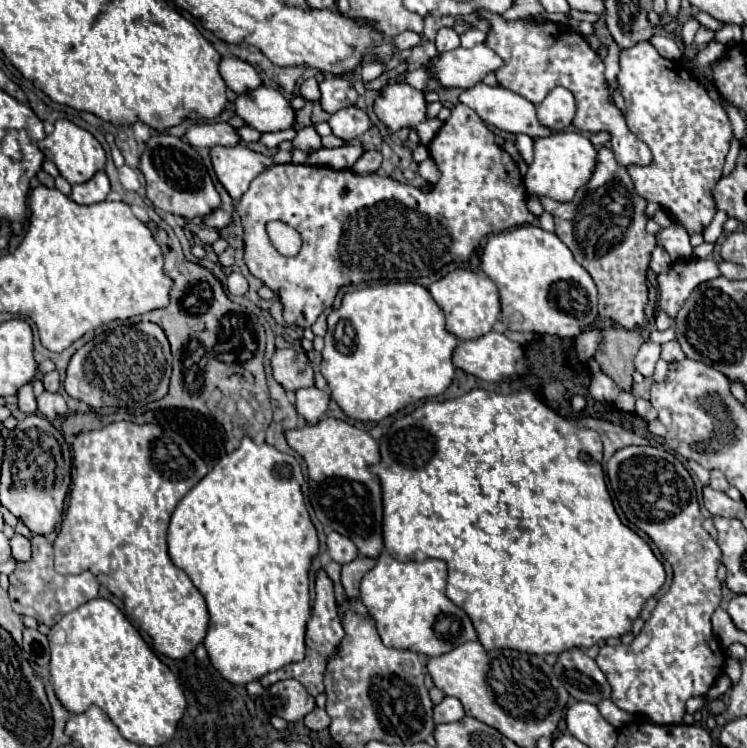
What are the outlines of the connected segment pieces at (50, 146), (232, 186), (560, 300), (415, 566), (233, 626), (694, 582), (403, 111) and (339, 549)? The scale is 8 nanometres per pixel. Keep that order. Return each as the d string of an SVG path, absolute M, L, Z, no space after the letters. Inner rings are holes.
M58 120L54 124L54 132L48 134L44 140L40 140L38 148L42 150L46 160L56 164L60 176L64 176L70 184L88 182L96 172L104 170L104 166L106 166L106 152L102 148L102 144L90 132L82 130L80 126L72 124L70 120Z
M214 146L212 152L212 166L234 200L240 200L242 194L248 190L250 182L260 176L266 168L274 166L272 158L258 154L246 146Z
M518 226L492 234L482 250L482 270L498 286L502 322L510 330L576 338L596 324L596 284L554 232Z
M388 552L380 554L376 558L376 568L364 574L360 584L360 600L368 608L368 612L376 618L376 628L382 638L382 642L390 648L408 648L426 656L440 656L456 648L458 644L464 644L468 640L476 640L476 630L464 610L460 610L456 604L450 602L446 596L446 578L448 578L448 566L442 560L424 560L424 562L398 562Z
M244 436L240 446L234 452L222 456L214 464L214 468L178 502L178 506L170 518L168 554L170 554L172 562L190 576L190 580L194 582L194 586L200 590L200 594L206 600L206 606L210 612L210 628L204 638L204 646L208 650L208 658L210 658L212 666L232 684L248 684L248 682L258 680L264 674L274 672L286 664L304 660L304 632L306 632L306 622L310 618L310 588L308 588L308 584L310 584L310 566L312 566L314 556L318 554L318 534L316 534L316 528L314 528L310 514L306 510L306 504L304 504L302 484L304 484L302 468L294 456L276 450L268 442L256 444L250 436Z
M626 446L618 450L618 454L614 454L614 458L610 458L608 462L608 478L626 518L636 528L644 530L654 540L662 556L672 564L674 580L670 592L666 592L658 600L640 636L636 636L630 646L602 646L596 664L606 674L612 686L612 702L616 706L632 714L644 714L654 724L680 724L686 712L686 700L692 696L704 696L708 688L716 682L726 660L724 650L720 642L716 642L710 624L710 616L722 600L720 580L716 576L722 552L716 540L702 526L702 514L696 500L696 486L690 472L682 466L680 460L676 460L676 456L672 456L664 448Z
M392 80L380 90L380 96L374 102L374 112L380 122L384 122L392 132L414 126L424 146L428 146L428 142L442 126L438 118L426 118L424 94L398 80Z
M338 532L328 534L328 552L330 552L330 558L338 564L348 564L358 556L358 548L354 546L354 542L350 542L350 538Z

